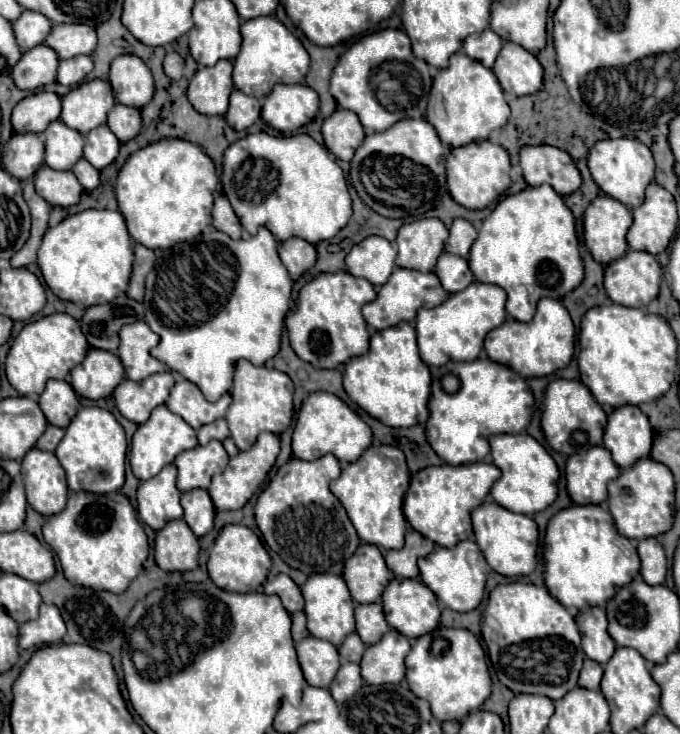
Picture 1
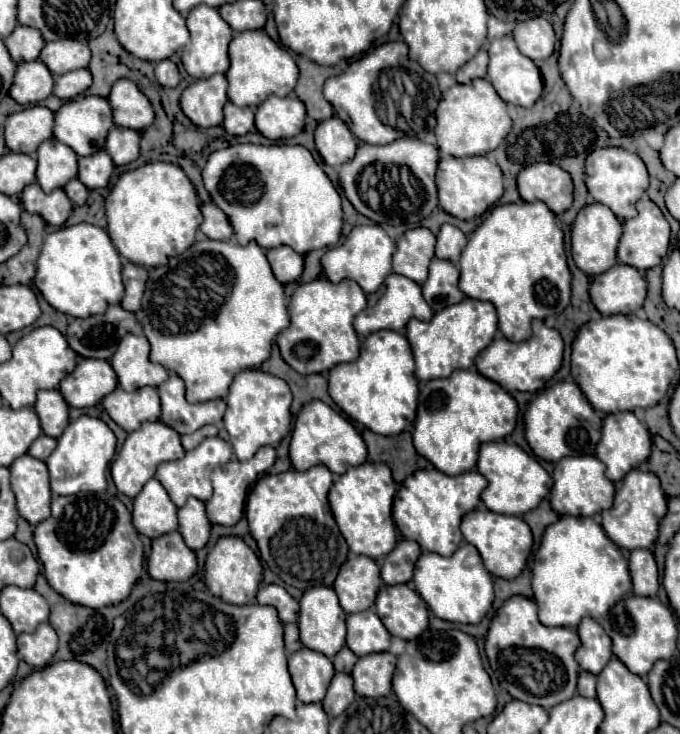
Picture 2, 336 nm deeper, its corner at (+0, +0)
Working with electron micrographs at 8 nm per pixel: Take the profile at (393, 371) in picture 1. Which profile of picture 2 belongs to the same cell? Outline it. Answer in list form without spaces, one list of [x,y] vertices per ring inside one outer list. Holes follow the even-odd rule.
[[[394,330],[370,334],[360,350],[358,360],[338,364],[330,370],[328,392],[332,400],[356,422],[376,434],[394,436],[410,430],[418,406],[418,380],[414,376],[414,358],[410,342]]]

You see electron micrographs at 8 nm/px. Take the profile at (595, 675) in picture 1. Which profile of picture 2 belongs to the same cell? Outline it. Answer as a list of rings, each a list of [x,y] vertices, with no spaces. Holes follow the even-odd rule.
[[[582,670],[578,678],[578,694],[586,698],[596,698],[596,676]]]

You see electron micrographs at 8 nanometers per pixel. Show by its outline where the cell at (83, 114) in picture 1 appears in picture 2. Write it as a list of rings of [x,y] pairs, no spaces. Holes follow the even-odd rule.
[[[80,96],[76,100],[66,102],[56,112],[56,124],[54,124],[54,138],[62,144],[70,146],[78,156],[90,156],[104,148],[106,134],[114,126],[112,120],[112,108],[106,98],[102,96]]]

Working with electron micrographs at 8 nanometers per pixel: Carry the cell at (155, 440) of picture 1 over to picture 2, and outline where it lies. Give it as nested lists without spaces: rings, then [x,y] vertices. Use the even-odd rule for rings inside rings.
[[[156,420],[156,422],[144,422],[138,430],[130,432],[128,438],[124,440],[122,450],[118,452],[116,460],[112,462],[110,474],[112,474],[112,480],[114,480],[116,488],[122,494],[134,498],[142,490],[142,486],[156,474],[158,464],[168,462],[168,460],[178,460],[184,454],[186,452],[182,448],[180,434],[174,432],[174,428],[170,428],[168,424],[162,424],[160,420]]]

